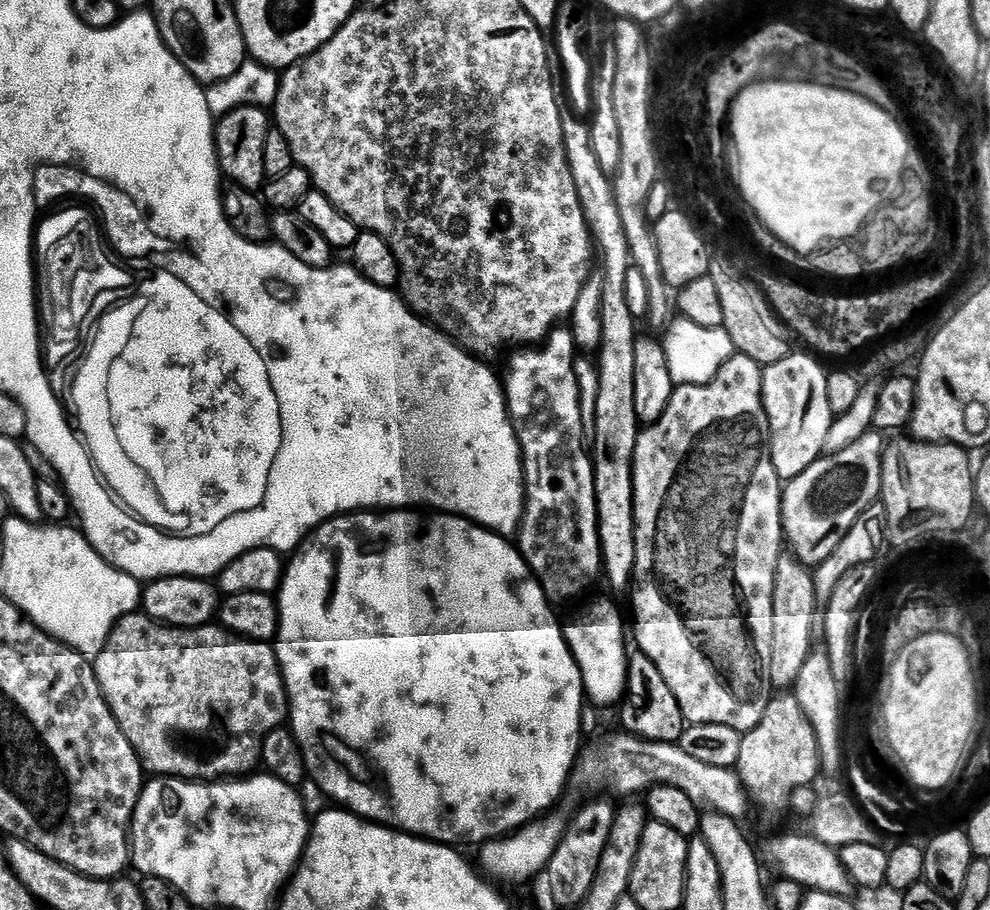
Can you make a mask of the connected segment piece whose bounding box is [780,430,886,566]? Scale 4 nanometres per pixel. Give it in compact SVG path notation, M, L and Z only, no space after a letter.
M869 430L862 438L858 438L858 442L854 442L854 446L846 446L846 450L821 456L806 470L802 470L802 474L798 474L783 485L780 513L784 515L786 536L789 541L794 540L797 550L801 552L799 555L806 559L809 565L819 565L821 560L834 554L834 546L838 546L838 542L842 542L844 535L859 522L860 515L871 504L881 499L880 487L885 449L885 437L879 431Z

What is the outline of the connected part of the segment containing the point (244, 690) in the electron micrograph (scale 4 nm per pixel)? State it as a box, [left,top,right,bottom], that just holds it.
[94,614,290,782]

